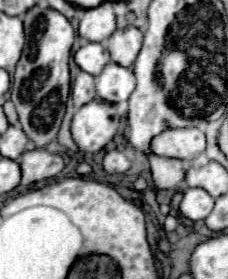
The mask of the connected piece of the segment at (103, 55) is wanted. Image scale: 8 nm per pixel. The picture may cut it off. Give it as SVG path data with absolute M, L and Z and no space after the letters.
M86 43L76 51L74 61L82 71L86 71L90 75L98 75L108 65L110 57L102 43Z

